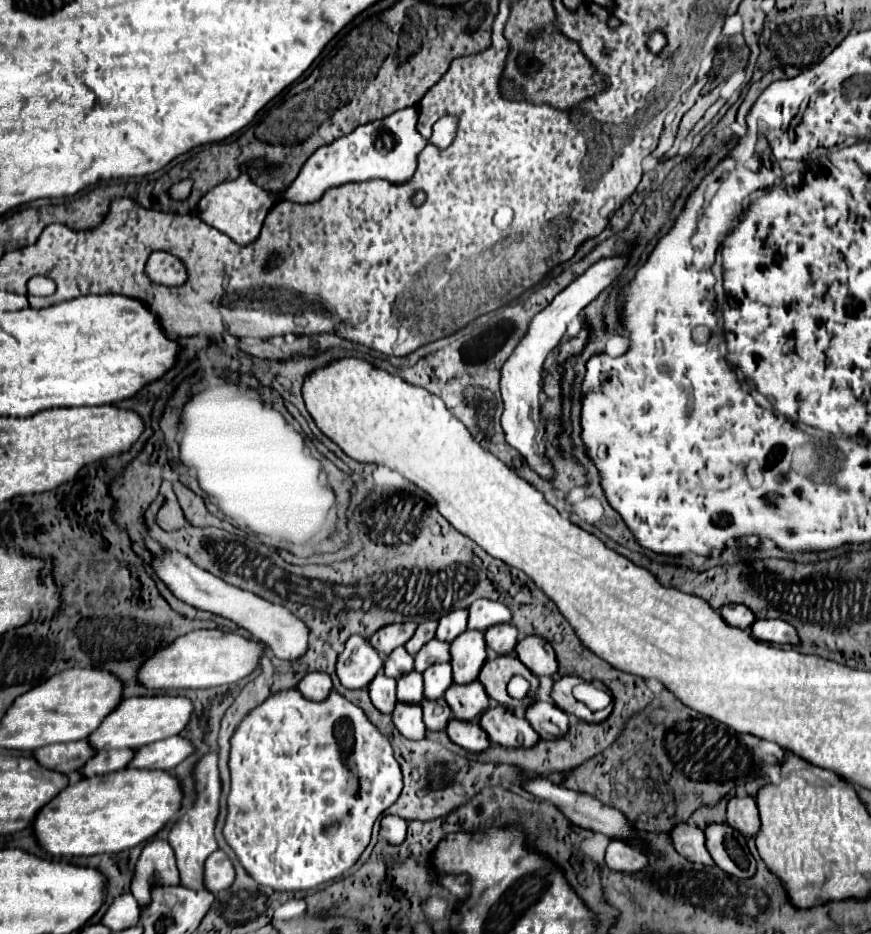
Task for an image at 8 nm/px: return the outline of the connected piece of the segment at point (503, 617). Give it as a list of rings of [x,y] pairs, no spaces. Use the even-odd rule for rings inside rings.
[[[486,598],[474,600],[470,604],[468,612],[470,612],[468,630],[480,630],[480,632],[484,632],[486,628],[490,628],[494,624],[510,622],[510,618],[512,618],[510,610],[504,604],[494,602],[494,600],[486,600]]]

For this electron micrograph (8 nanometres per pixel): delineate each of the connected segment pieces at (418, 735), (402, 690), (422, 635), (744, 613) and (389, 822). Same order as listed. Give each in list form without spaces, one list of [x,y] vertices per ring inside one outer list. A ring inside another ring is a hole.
[[[396,702],[396,708],[392,712],[394,726],[398,732],[410,740],[422,740],[424,738],[424,722],[422,722],[422,708],[420,704],[400,704]]]
[[[408,672],[408,676],[400,676],[396,684],[396,696],[400,702],[420,702],[422,700],[422,674]]]
[[[426,620],[424,624],[418,624],[416,632],[412,634],[412,640],[408,640],[408,646],[404,646],[406,652],[416,654],[428,640],[434,638],[434,634],[436,634],[436,622],[434,620]]]
[[[726,604],[724,608],[720,608],[720,616],[724,618],[724,622],[736,628],[750,628],[752,622],[756,620],[754,614],[742,604]]]
[[[384,816],[380,822],[380,836],[386,838],[390,844],[402,844],[406,836],[408,822],[400,816]]]

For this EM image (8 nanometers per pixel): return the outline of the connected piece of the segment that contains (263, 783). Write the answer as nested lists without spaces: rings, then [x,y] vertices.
[[[296,688],[280,690],[272,696],[268,696],[260,706],[256,706],[242,720],[242,724],[238,724],[236,732],[232,734],[228,768],[230,768],[230,794],[228,794],[228,800],[226,800],[226,806],[228,806],[226,842],[234,850],[234,854],[238,856],[238,862],[244,866],[248,876],[252,876],[252,880],[256,880],[256,884],[268,886],[268,888],[278,890],[278,892],[312,890],[312,888],[316,888],[324,882],[330,882],[330,880],[342,876],[346,870],[350,870],[356,864],[356,860],[360,858],[360,854],[364,852],[364,848],[368,846],[376,818],[390,804],[394,804],[396,798],[402,792],[402,772],[400,772],[400,766],[394,758],[394,750],[392,750],[388,738],[382,736],[382,732],[368,720],[368,716],[364,714],[362,708],[358,708],[356,704],[346,700],[344,696],[340,696],[336,690],[332,690],[328,694],[328,700],[322,700],[322,702],[306,700]]]

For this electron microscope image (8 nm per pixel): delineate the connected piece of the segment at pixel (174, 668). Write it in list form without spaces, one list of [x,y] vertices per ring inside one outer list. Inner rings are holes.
[[[194,630],[144,660],[138,672],[138,684],[148,690],[186,690],[186,688],[212,688],[222,684],[236,684],[258,668],[258,658],[264,646],[234,632],[222,630]]]

